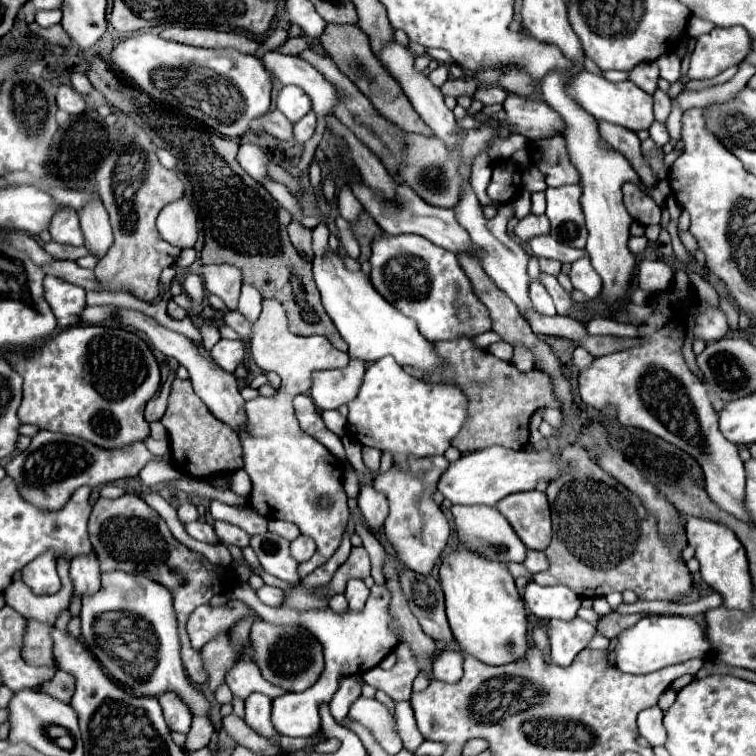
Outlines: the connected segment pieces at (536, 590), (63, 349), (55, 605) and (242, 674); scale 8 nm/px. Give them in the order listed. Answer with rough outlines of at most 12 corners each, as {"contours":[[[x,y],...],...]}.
{"contours":[[[566,586],[524,590],[526,608],[540,620],[572,620],[580,598]],[[70,326],[34,354],[22,424],[106,450],[150,436],[160,388],[148,344]],[[66,556],[58,558],[62,588],[38,596],[18,580],[6,588],[6,604],[22,616],[52,622],[68,608],[72,582]],[[242,654],[226,672],[226,684],[242,700],[252,692],[284,694],[266,682]]]}

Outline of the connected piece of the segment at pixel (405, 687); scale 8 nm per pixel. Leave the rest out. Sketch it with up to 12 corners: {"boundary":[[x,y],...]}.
{"boundary":[[406,644],[392,670],[366,672],[366,682],[394,702],[408,700],[418,676]]}

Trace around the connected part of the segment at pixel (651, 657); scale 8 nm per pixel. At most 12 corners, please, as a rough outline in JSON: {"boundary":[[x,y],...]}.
{"boundary":[[644,616],[620,632],[616,668],[648,674],[712,646],[690,616]]}

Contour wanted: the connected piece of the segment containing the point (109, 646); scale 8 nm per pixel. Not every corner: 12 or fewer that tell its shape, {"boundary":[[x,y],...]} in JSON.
{"boundary":[[102,572],[86,646],[138,696],[206,698],[186,678],[166,586]]}

